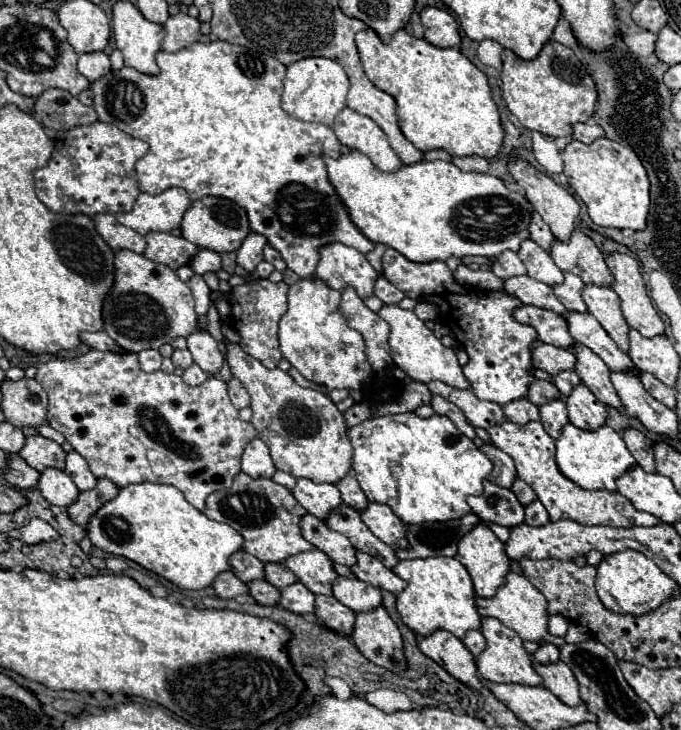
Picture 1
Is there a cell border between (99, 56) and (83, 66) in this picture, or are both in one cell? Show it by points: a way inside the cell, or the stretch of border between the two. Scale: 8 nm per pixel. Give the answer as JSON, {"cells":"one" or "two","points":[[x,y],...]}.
{"cells":"one","points":[[91,59]]}

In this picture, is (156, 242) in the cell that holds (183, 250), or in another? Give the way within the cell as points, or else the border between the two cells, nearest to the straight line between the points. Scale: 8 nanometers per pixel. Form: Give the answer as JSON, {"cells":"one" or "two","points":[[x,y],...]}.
{"cells":"one","points":[[170,241]]}

